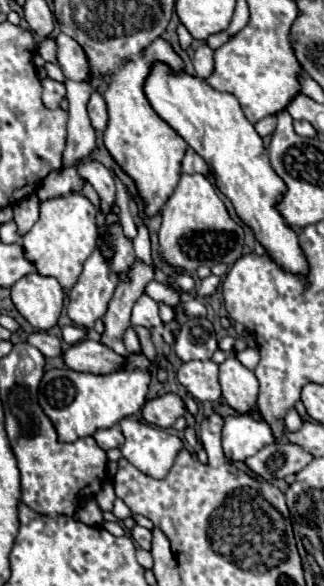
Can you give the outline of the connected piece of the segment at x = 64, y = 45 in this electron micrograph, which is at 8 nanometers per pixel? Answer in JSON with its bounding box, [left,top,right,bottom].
[56,34,88,80]

